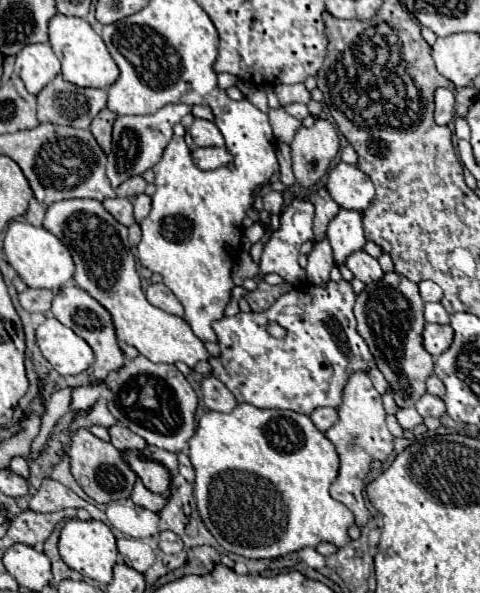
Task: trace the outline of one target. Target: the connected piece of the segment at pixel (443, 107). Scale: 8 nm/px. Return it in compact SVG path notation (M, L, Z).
M451 88L435 90L435 124L449 124L455 114L455 94Z

